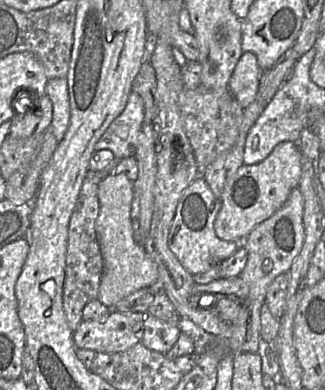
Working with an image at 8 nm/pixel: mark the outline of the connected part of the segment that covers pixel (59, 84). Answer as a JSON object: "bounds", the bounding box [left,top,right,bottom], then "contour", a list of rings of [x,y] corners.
{"bounds":[45,78,70,142],"contour":[[[66,78],[49,79],[45,94],[53,106],[52,121],[47,130],[60,142],[64,138],[70,123],[70,100]]]}

